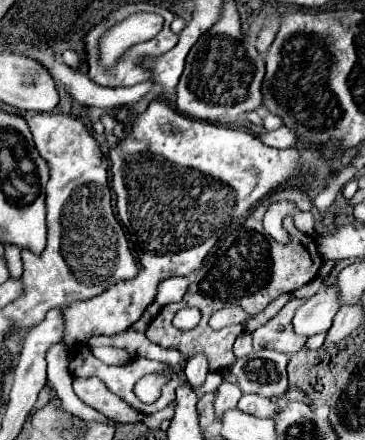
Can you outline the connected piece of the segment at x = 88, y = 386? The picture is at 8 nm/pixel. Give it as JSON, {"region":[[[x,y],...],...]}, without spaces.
{"region":[[[95,377],[73,379],[73,389],[75,389],[75,395],[85,405],[93,407],[95,411],[103,413],[105,417],[109,417],[115,423],[135,423],[143,419],[139,411],[123,403],[123,399],[119,399],[111,391],[107,391],[107,385],[101,379],[95,379]]]}

